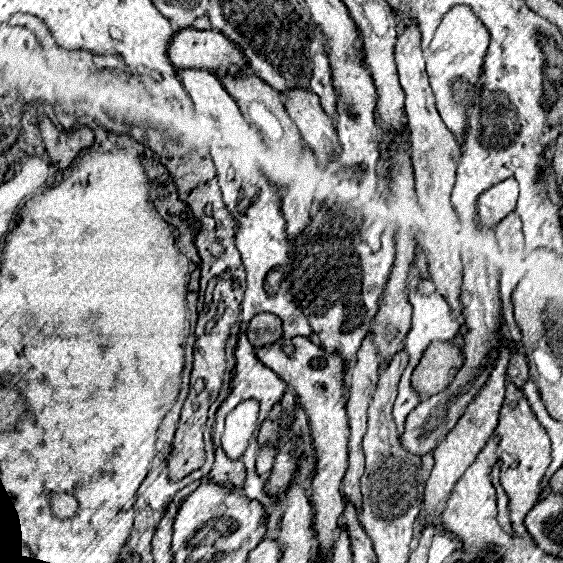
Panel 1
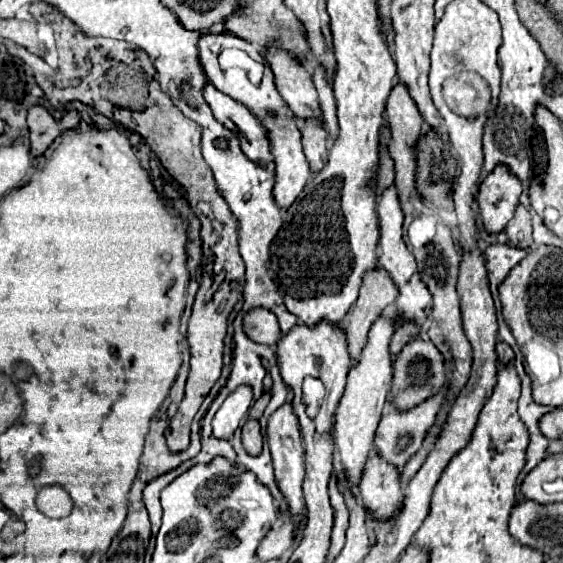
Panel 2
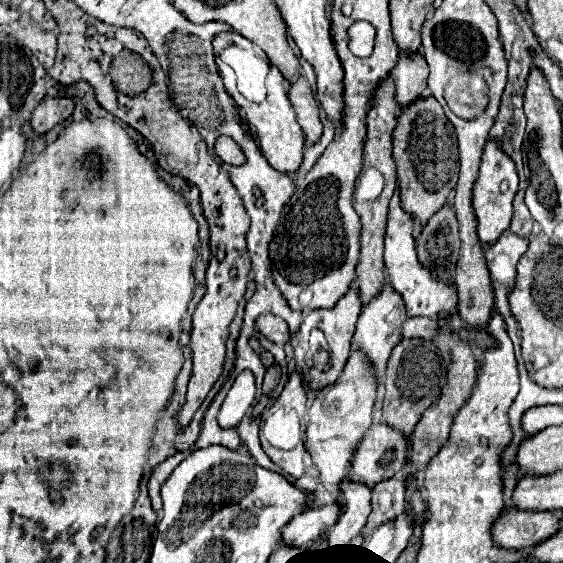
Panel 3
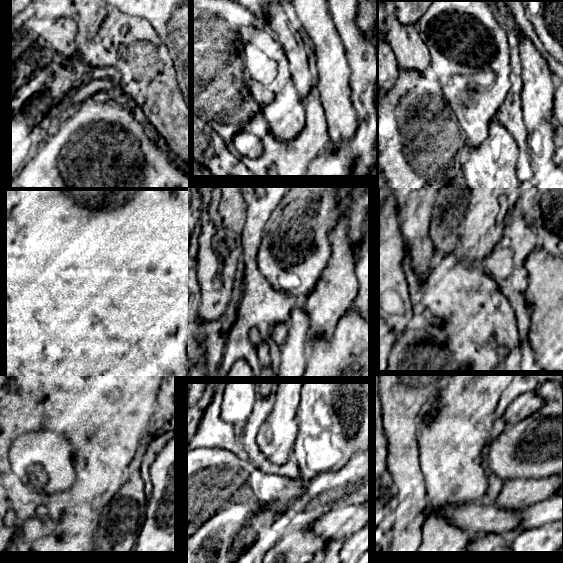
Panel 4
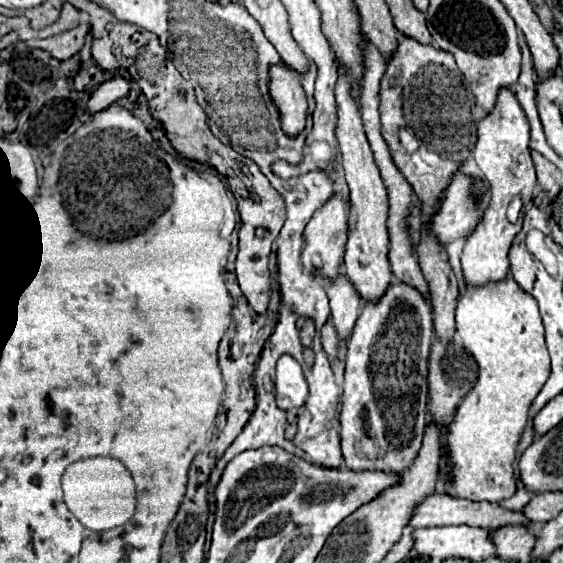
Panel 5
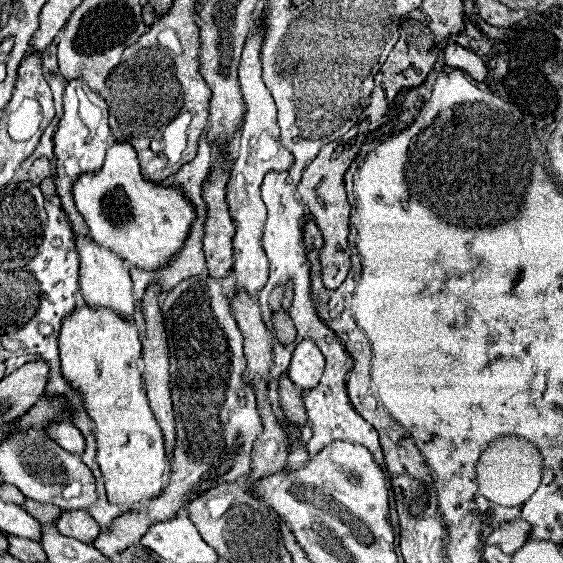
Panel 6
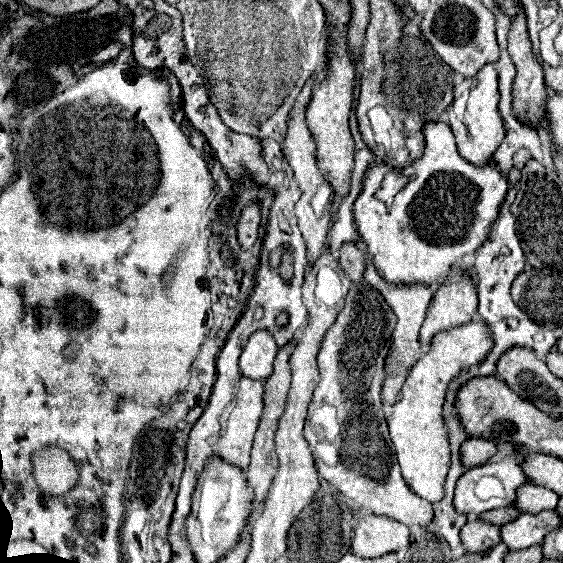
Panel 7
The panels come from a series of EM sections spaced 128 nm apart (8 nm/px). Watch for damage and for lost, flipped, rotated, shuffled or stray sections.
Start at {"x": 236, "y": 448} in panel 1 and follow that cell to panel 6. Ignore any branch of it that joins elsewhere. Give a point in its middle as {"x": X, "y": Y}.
{"x": 305, "y": 370}

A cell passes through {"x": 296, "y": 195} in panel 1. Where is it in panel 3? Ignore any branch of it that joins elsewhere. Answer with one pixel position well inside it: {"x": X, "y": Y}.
{"x": 278, "y": 132}

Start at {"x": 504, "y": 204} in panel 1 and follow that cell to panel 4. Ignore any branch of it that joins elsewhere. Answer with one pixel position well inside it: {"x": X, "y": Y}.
{"x": 491, "y": 172}

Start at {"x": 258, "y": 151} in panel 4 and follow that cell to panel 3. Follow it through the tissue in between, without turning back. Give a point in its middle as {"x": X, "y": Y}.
{"x": 227, "y": 149}

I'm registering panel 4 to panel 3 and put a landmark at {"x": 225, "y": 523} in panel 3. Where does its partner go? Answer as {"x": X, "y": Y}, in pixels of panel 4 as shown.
{"x": 217, "y": 532}

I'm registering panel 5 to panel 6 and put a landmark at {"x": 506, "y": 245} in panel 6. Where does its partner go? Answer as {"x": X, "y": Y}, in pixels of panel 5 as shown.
{"x": 84, "y": 267}

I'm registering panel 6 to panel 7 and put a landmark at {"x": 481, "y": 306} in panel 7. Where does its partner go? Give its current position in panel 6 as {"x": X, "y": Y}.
{"x": 81, "y": 306}

